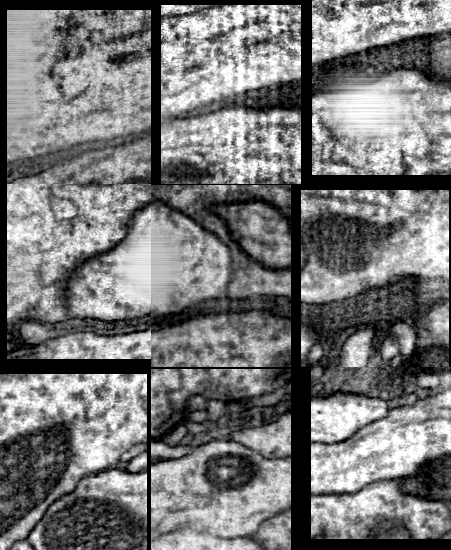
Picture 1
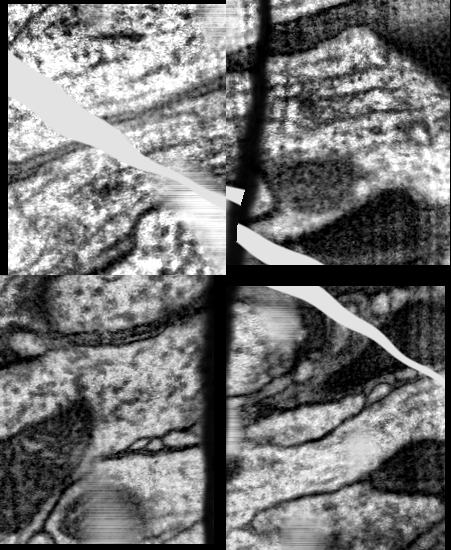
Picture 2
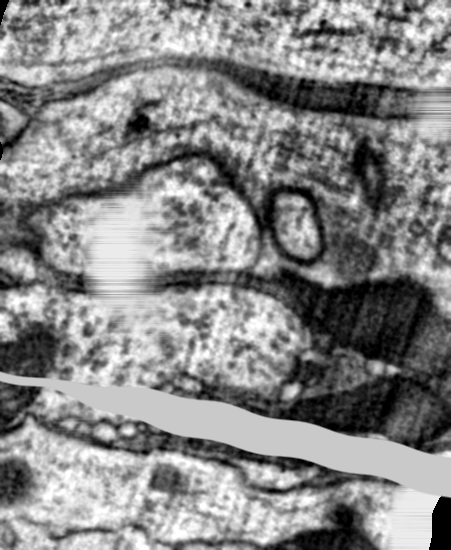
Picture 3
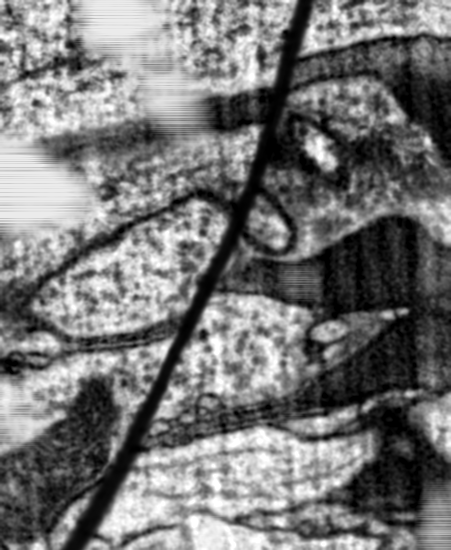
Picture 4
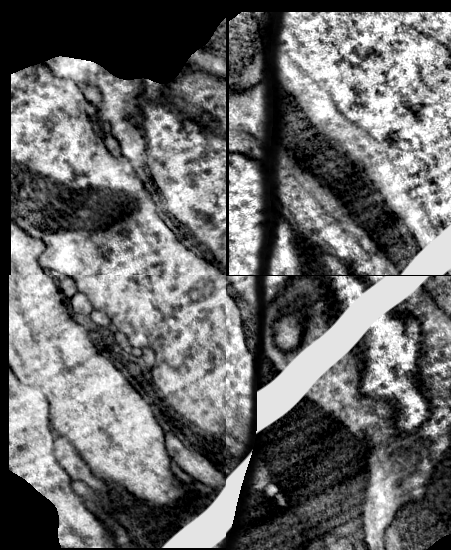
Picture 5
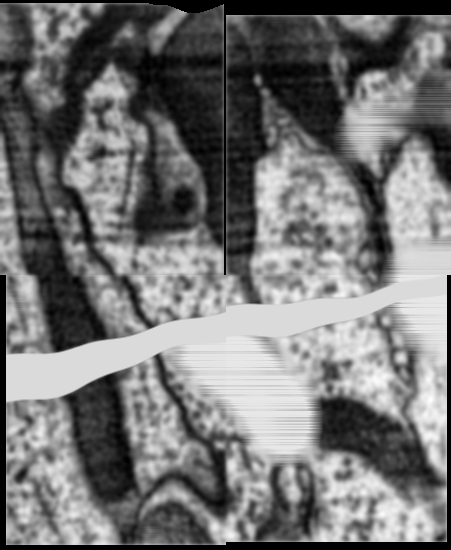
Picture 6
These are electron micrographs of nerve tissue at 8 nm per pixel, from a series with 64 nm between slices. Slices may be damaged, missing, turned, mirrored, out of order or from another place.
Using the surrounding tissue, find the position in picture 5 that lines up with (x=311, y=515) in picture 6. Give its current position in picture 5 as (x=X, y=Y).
(x=94, y=118)

